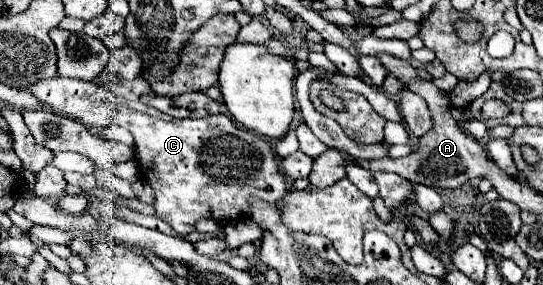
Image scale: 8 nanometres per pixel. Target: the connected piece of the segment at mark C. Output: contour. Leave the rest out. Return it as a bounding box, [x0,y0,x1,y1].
[25,78,289,236]

